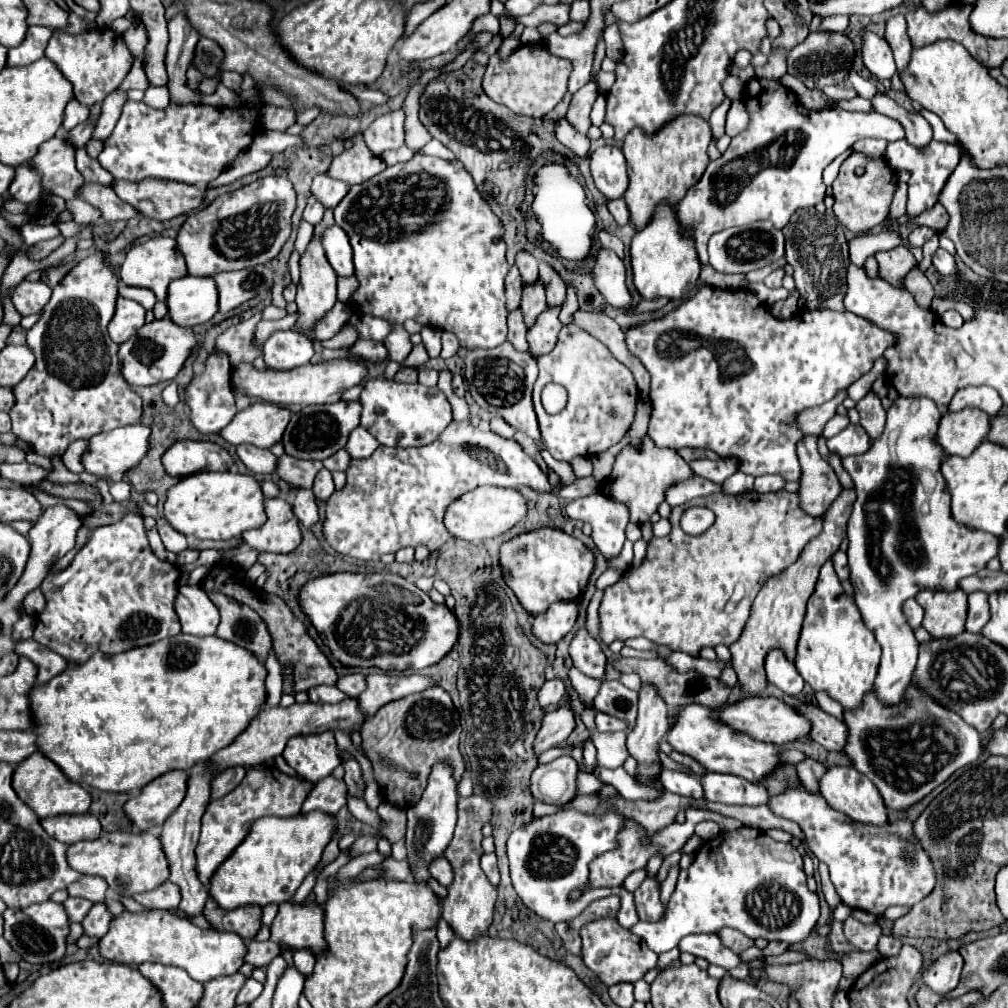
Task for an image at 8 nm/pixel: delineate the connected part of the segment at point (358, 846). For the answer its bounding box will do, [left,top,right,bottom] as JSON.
[350,836,378,856]

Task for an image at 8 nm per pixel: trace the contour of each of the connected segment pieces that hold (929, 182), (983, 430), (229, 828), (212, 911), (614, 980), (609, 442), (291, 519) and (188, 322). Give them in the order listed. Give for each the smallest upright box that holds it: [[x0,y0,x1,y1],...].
[[886,140,960,218],[936,408,988,456],[196,768,314,884],[202,896,262,940],[580,918,658,984],[534,324,638,460],[242,498,302,554],[166,276,218,328]]

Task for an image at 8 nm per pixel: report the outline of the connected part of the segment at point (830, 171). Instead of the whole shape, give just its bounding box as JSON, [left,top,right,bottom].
[824,148,853,190]

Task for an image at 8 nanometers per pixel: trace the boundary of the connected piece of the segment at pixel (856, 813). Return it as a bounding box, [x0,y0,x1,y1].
[820,766,888,824]

